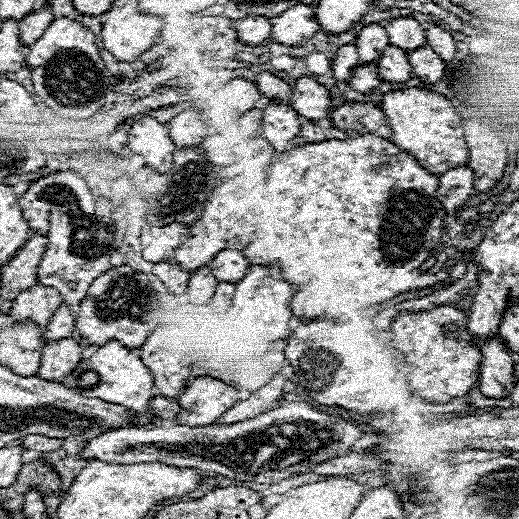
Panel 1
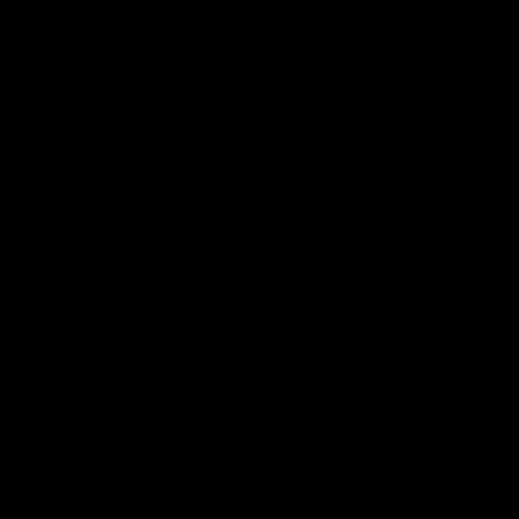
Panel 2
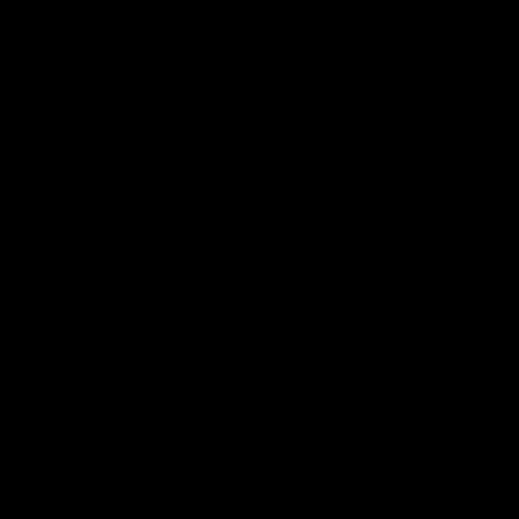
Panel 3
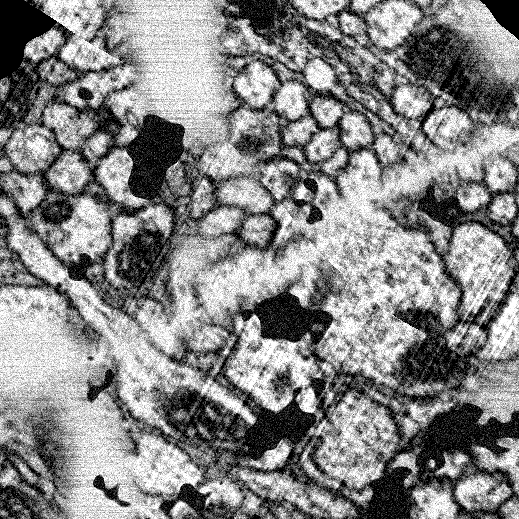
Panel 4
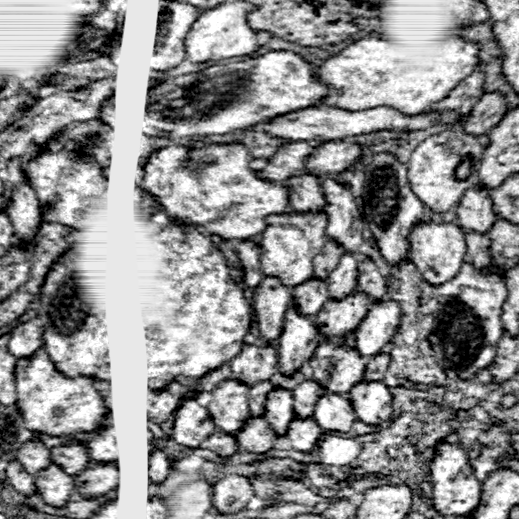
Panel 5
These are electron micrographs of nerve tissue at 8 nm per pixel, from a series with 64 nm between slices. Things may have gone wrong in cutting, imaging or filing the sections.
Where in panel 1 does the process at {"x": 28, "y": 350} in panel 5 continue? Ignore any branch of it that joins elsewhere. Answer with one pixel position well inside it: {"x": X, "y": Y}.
{"x": 454, "y": 186}

